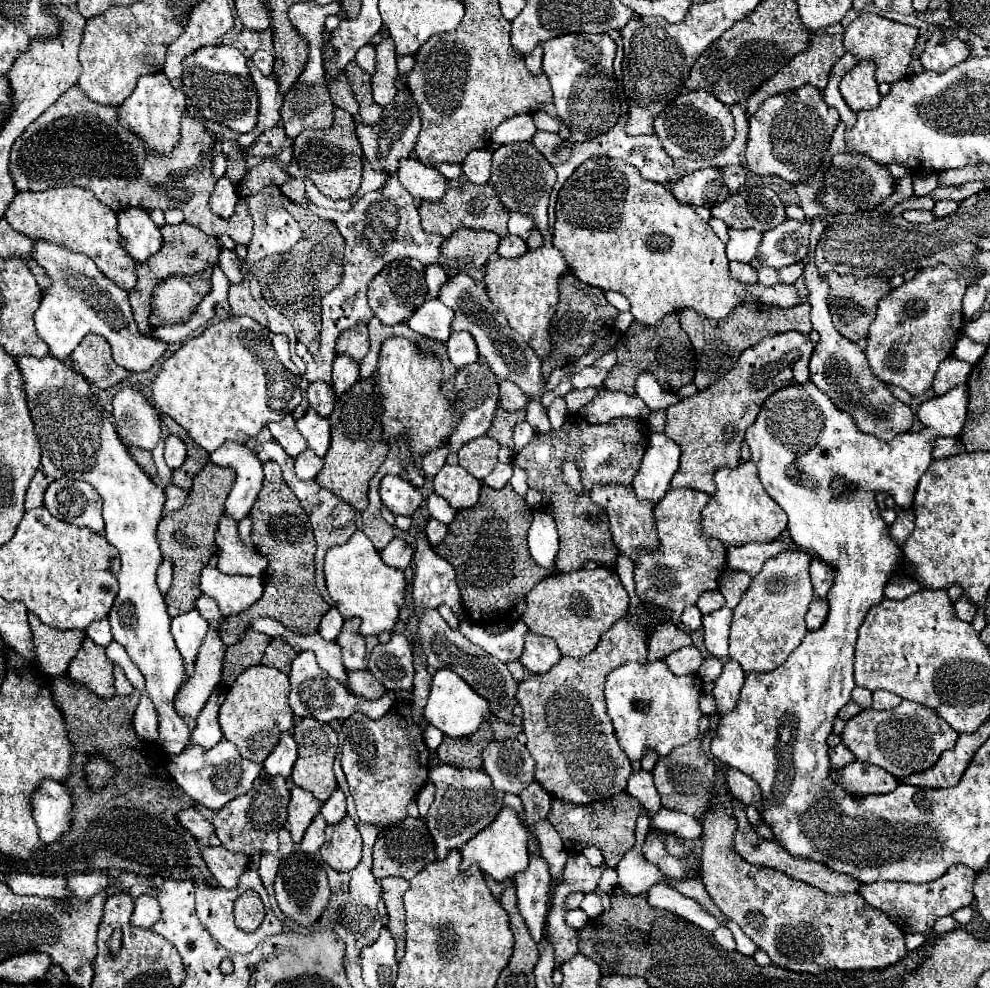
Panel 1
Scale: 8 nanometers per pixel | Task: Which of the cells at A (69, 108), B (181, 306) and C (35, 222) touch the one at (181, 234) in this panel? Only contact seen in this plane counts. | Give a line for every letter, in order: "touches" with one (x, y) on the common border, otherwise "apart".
A: touches (200, 229)
B: touches (162, 281)
C: touches (136, 278)

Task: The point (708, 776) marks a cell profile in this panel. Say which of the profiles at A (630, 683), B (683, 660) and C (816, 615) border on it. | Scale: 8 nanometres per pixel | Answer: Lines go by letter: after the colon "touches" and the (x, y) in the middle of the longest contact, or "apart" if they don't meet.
A: touches (678, 746)
B: apart
C: apart

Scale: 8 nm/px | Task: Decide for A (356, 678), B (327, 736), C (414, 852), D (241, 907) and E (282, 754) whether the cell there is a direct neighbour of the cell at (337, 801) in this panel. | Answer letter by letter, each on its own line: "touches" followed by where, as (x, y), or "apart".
A: apart
B: touches (330, 795)
C: apart
D: apart
E: apart

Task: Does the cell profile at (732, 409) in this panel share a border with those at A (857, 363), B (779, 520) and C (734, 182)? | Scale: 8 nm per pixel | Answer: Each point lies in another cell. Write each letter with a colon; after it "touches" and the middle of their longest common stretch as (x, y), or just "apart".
A: touches (809, 362)
B: touches (714, 474)
C: apart

